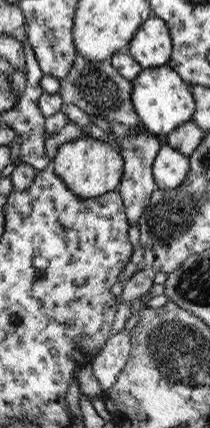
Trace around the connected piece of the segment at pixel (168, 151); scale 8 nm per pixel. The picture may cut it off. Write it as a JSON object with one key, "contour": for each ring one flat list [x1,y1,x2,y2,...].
{"contour":[[163,145,154,160,152,175,158,189,166,191,184,184,190,170,191,158,171,145]]}

